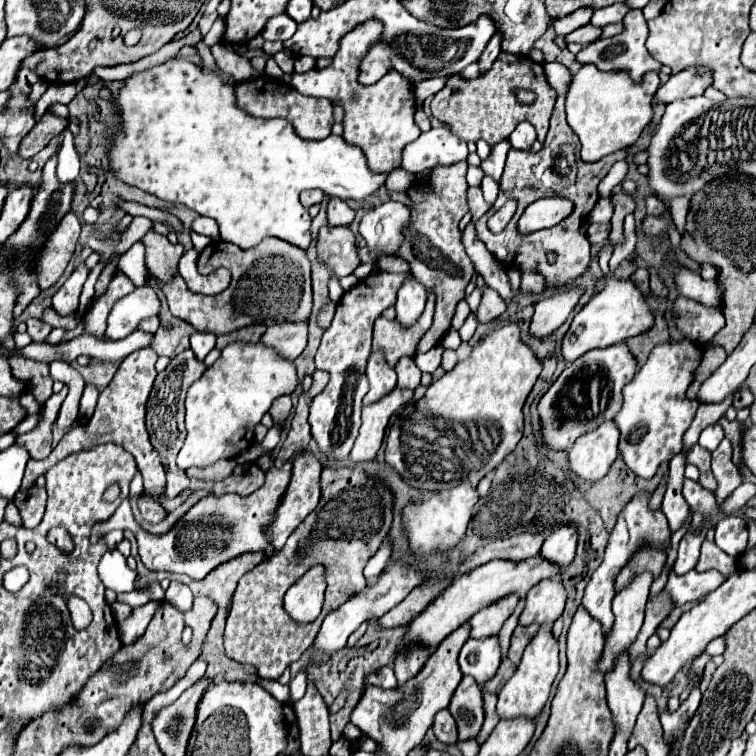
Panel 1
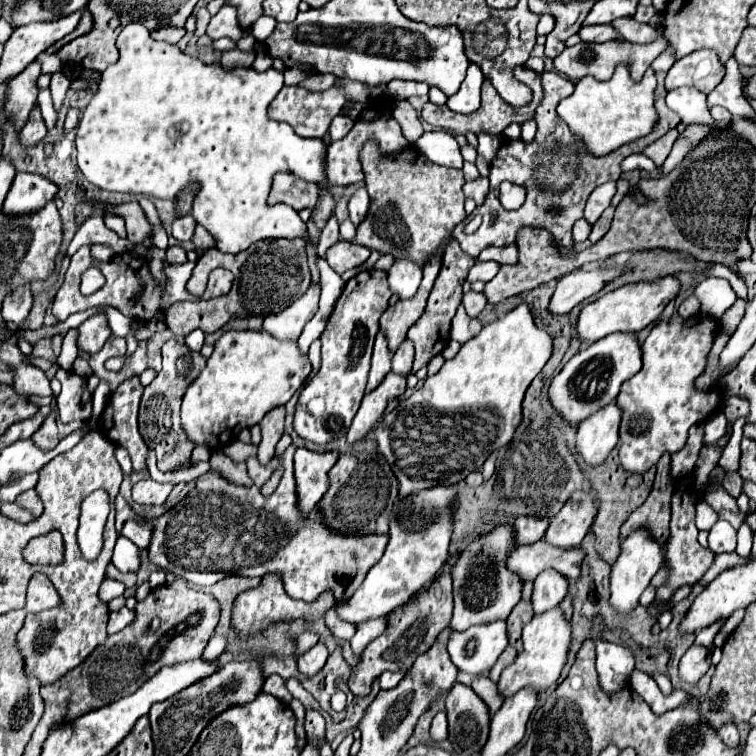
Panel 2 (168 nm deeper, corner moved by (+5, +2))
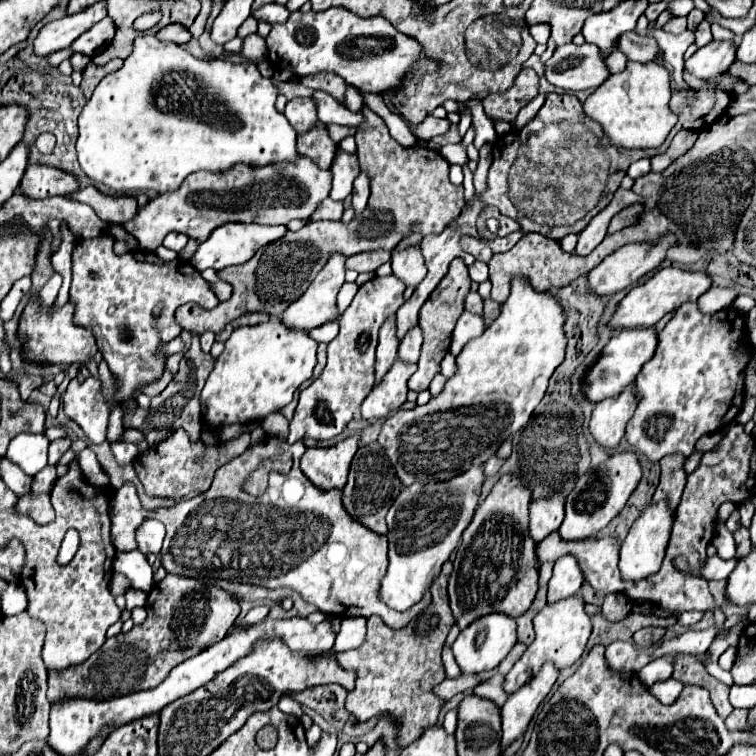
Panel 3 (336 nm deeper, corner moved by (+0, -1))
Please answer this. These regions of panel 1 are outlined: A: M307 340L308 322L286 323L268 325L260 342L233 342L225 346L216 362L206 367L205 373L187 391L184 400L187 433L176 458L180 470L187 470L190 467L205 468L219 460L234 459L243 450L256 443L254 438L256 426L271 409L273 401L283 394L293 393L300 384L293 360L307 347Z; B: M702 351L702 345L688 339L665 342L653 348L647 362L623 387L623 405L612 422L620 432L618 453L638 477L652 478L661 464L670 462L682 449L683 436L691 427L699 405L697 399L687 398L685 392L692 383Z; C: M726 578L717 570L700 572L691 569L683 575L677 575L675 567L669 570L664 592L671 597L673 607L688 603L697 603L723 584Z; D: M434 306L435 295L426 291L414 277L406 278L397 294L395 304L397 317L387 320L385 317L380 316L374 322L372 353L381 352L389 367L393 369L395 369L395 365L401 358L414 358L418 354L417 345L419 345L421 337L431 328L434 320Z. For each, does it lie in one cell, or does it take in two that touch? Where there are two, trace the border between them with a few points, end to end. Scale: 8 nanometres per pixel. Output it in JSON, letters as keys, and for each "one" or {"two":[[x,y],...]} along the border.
{"A":{"two":[[259,344],[271,348],[283,358],[292,361]]},"B":"one","C":"one","D":{"two":[[429,292],[423,311],[414,323],[410,326],[403,326],[394,320]]}}

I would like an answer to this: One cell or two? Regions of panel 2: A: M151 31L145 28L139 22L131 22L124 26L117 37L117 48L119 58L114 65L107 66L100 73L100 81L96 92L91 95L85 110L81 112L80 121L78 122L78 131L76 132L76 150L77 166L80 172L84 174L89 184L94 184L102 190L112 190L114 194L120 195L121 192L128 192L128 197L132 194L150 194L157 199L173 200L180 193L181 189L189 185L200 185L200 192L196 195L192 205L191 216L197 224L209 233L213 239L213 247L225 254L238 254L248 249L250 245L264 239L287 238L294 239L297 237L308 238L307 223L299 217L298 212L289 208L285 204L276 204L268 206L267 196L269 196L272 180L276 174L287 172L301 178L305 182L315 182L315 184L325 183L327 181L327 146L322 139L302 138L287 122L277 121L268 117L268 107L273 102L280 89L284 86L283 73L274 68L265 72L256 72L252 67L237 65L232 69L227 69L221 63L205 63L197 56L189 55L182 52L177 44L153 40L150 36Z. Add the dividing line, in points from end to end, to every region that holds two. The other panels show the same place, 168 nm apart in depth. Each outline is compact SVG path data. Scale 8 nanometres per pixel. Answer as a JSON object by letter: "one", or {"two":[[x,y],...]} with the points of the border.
{"A":"one"}

